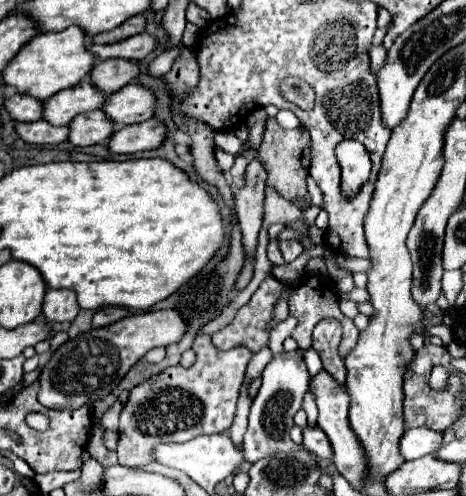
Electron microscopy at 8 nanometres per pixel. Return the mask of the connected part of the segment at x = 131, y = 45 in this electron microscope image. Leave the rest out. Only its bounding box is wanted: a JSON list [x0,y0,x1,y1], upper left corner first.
[88,32,158,60]

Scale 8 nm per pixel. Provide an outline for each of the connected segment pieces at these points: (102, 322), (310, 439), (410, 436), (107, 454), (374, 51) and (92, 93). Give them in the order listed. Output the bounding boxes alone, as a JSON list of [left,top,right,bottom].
[[92,308,128,328],[303,427,334,462],[400,428,444,460],[86,424,118,468],[370,44,386,72],[44,80,108,126]]

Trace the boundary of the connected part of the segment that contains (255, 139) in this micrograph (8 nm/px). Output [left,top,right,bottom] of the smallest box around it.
[246,108,268,148]

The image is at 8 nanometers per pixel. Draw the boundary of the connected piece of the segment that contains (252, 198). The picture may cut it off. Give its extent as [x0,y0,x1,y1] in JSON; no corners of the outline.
[234,160,266,256]

